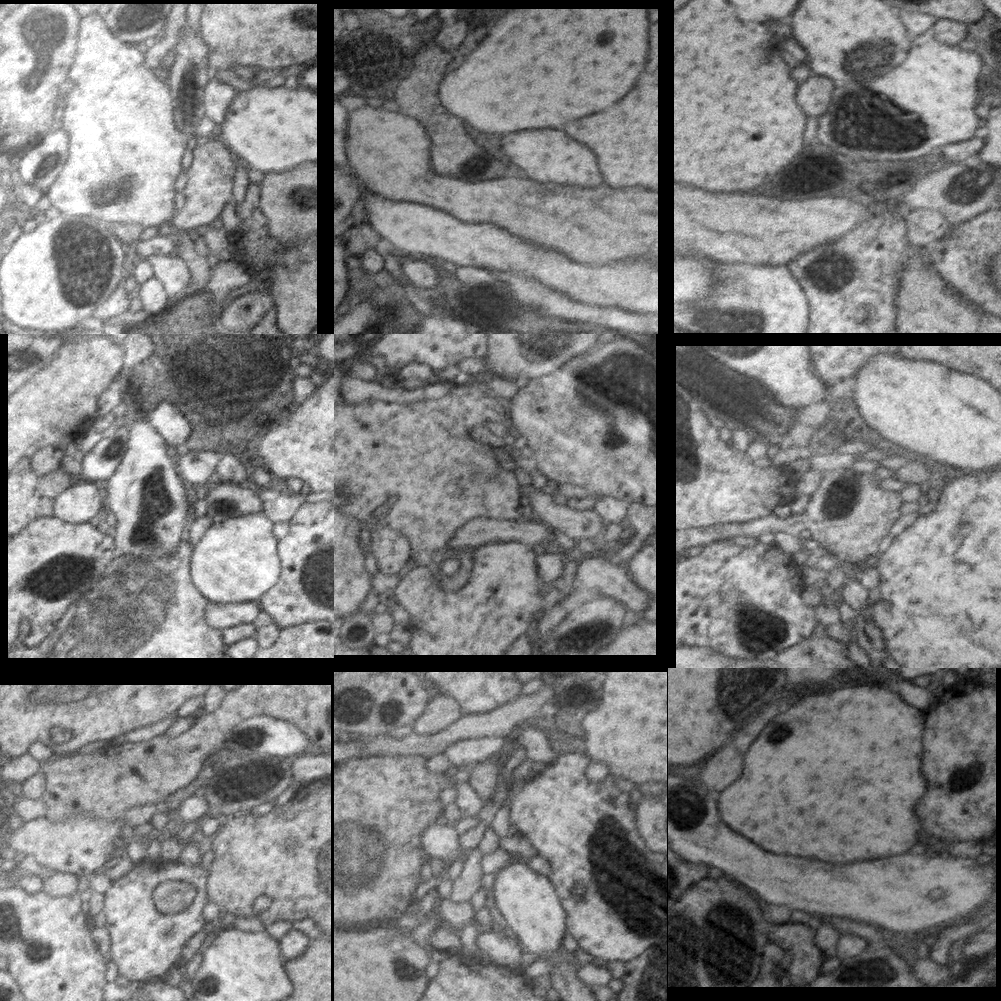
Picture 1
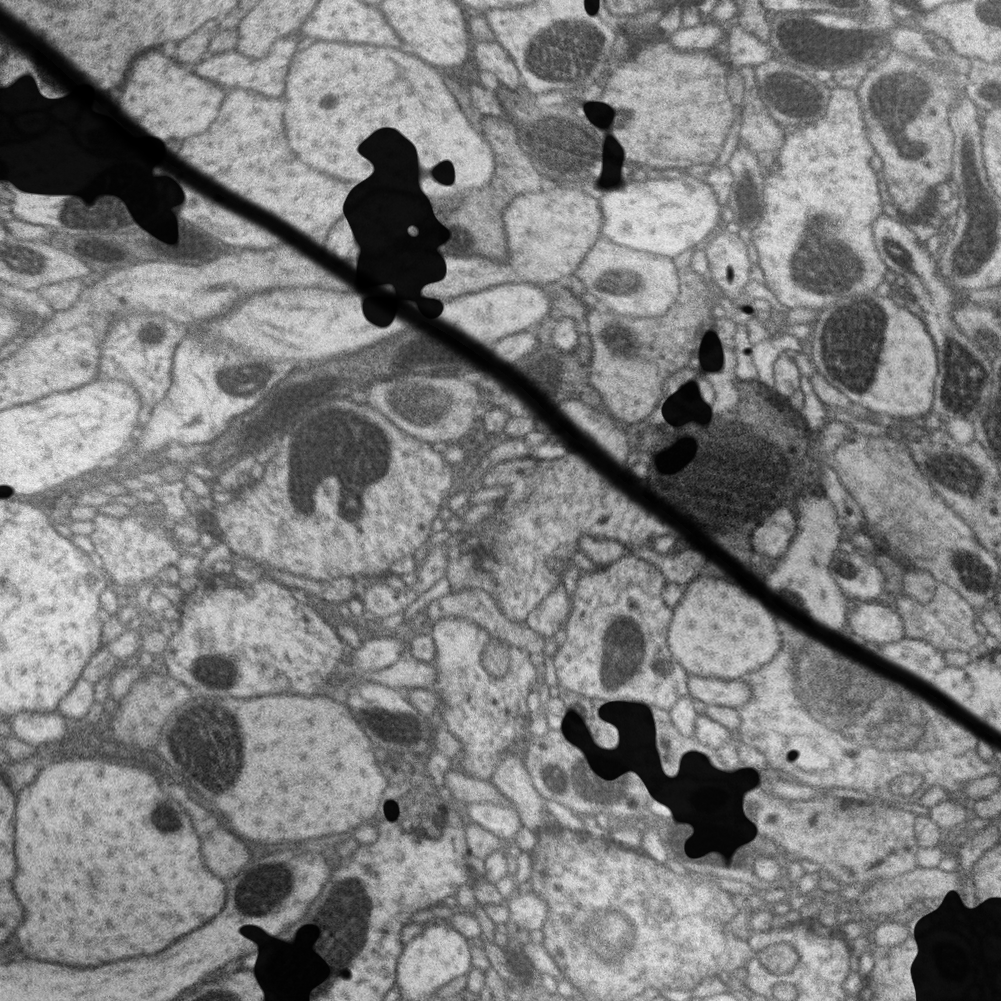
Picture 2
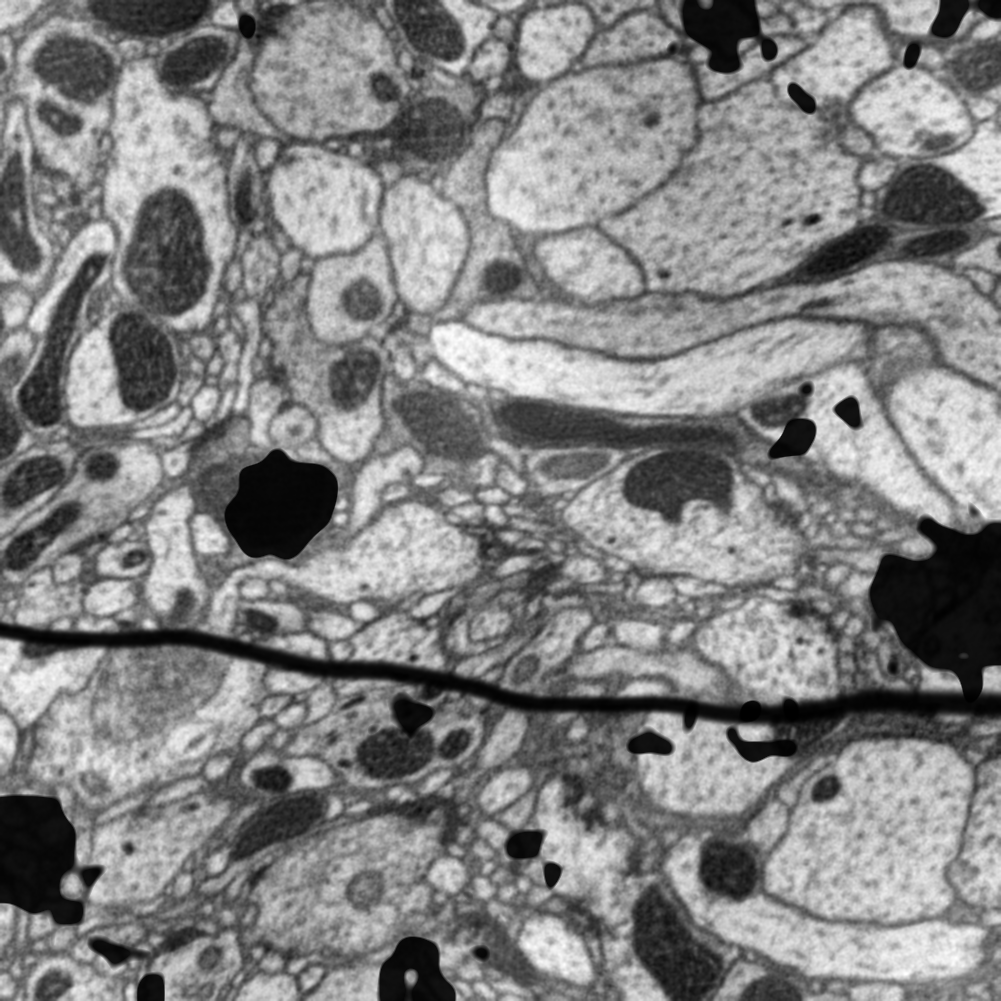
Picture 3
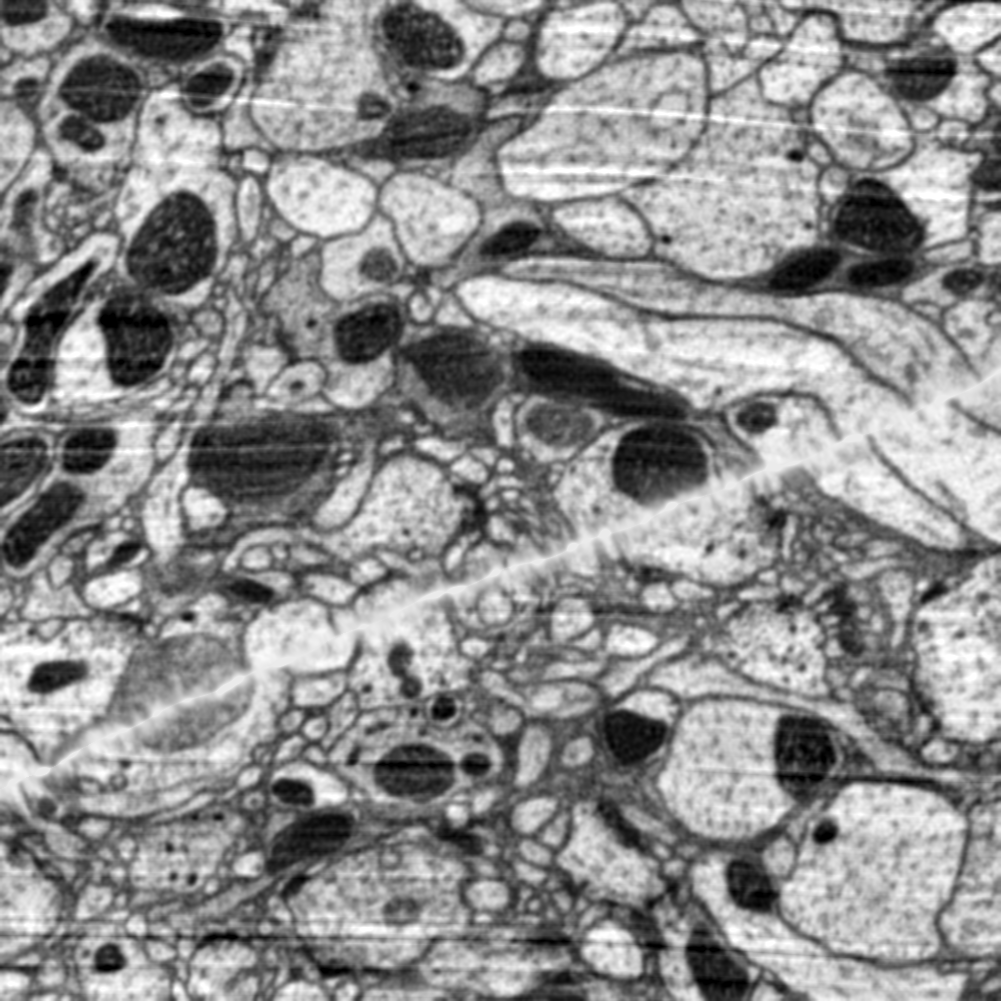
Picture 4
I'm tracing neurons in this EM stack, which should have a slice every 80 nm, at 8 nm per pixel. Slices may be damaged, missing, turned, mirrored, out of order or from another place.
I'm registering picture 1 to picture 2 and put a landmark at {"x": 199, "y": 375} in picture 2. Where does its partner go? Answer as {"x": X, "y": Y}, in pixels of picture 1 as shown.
{"x": 780, "y": 323}

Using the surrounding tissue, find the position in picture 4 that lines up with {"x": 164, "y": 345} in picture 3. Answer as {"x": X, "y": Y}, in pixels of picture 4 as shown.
{"x": 161, "y": 321}

